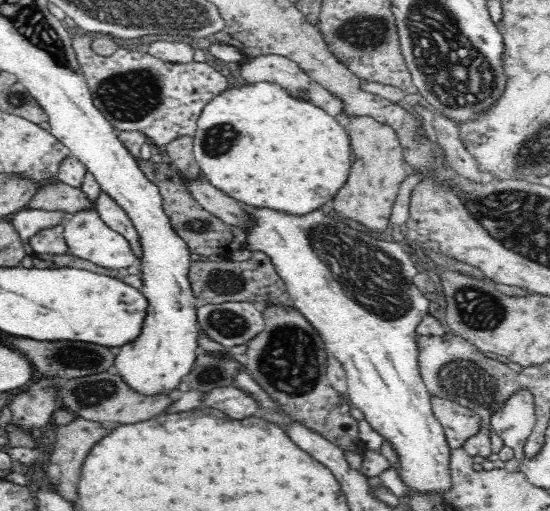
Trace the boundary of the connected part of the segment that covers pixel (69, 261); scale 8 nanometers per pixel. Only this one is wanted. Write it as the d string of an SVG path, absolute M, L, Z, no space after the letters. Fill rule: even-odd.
M34 254L32 256L32 264L38 270L62 270L62 268L74 268L74 270L86 270L86 272L96 272L96 274L110 274L114 280L120 280L120 276L124 276L122 270L104 270L100 266L94 266L90 260L82 260L78 256L60 256L60 254Z

